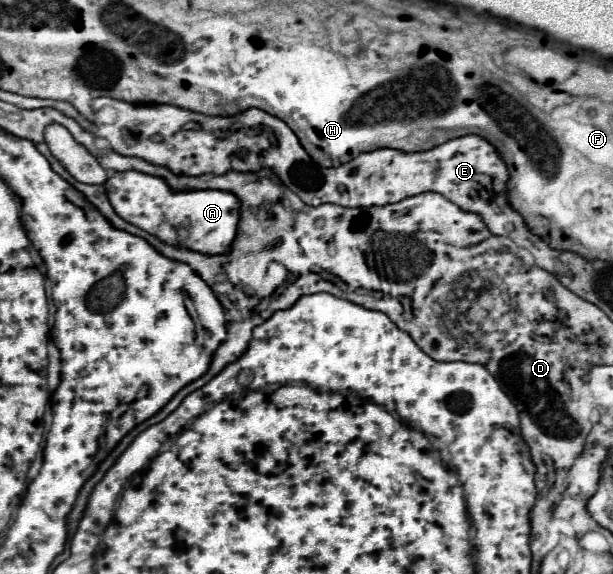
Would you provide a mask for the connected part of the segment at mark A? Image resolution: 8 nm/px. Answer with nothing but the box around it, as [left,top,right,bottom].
[106,172,238,254]

